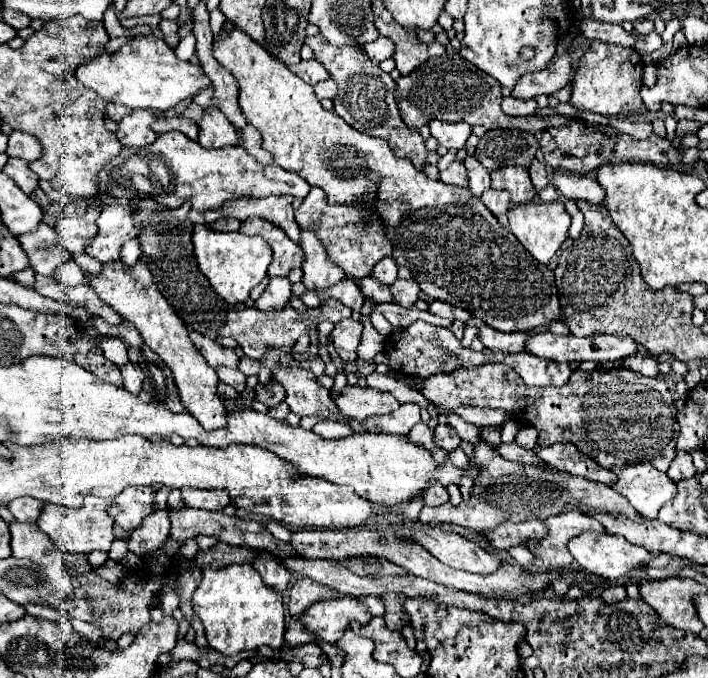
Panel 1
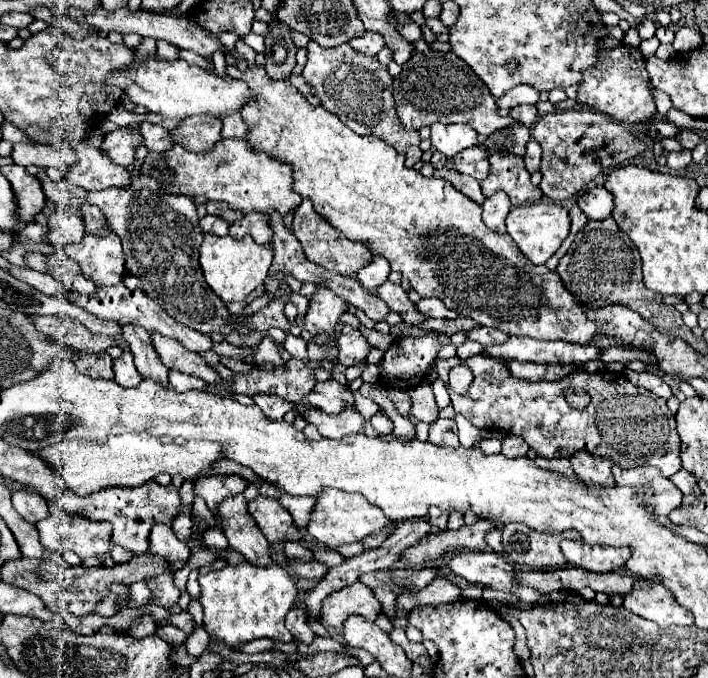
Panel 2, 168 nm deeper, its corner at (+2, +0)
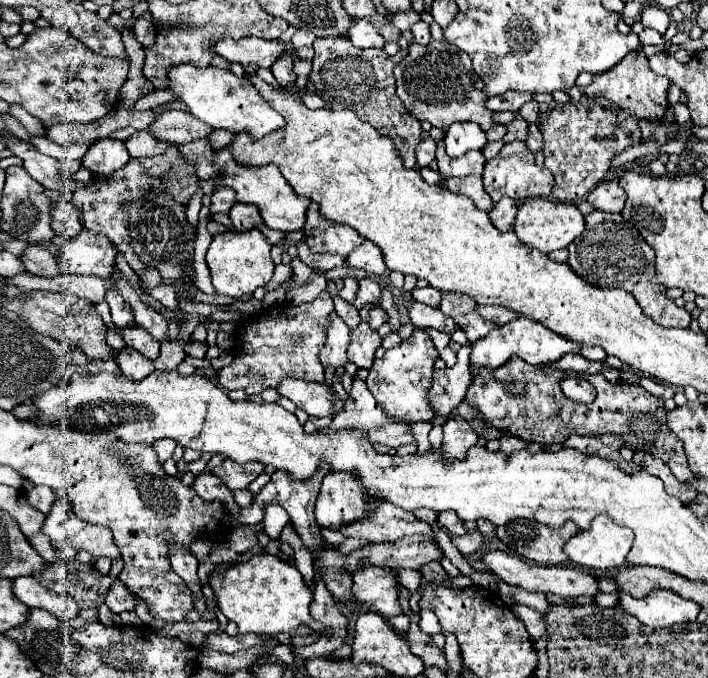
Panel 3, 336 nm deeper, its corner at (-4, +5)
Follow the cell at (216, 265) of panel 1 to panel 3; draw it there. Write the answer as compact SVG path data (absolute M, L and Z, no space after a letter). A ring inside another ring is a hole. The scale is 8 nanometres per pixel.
M257 228L247 232L223 232L213 236L213 242L207 250L207 266L211 270L215 290L219 294L239 298L243 294L253 294L259 286L265 286L271 280L275 268L269 250L271 244Z

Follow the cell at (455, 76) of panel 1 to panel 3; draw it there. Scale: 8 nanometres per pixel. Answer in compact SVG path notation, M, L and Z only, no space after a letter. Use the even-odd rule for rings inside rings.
M431 40L427 46L411 42L409 54L395 66L395 78L399 98L407 112L419 120L427 120L441 130L447 130L453 122L465 120L477 122L485 132L495 126L495 112L487 112L485 102L489 96L483 92L483 80L479 80L471 68L471 58L445 40Z

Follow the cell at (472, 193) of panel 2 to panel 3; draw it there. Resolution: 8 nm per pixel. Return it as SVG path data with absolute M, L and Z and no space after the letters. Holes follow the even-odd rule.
M471 174L471 176L441 176L441 182L447 184L447 188L451 192L469 196L481 210L487 210L487 212L491 210L493 200L485 192L483 182L481 182L481 176L475 176L475 174Z

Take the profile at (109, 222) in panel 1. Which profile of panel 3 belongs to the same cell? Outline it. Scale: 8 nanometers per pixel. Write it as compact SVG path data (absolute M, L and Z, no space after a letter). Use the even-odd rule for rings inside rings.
M83 228L79 236L71 238L61 250L59 270L63 274L109 278L115 270L115 258L117 250L107 236Z

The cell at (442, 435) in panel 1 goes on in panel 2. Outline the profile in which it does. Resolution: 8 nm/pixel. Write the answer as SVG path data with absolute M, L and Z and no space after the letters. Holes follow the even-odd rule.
M437 419L429 427L429 441L433 445L451 445L459 447L459 437L457 437L457 425L453 419Z

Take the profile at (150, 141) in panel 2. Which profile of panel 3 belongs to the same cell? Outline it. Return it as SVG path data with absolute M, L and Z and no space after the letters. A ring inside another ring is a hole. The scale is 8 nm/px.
M139 130L127 140L127 150L129 150L131 158L145 158L145 156L163 154L167 150L167 146L169 146L167 142L155 140L155 136L151 136L149 130Z

